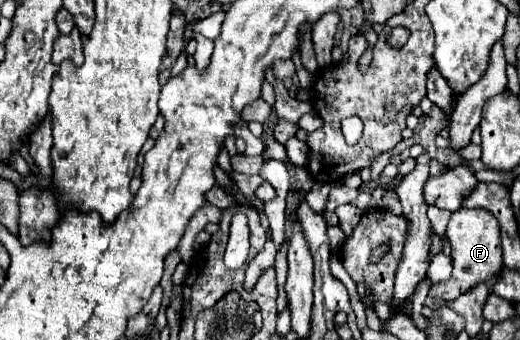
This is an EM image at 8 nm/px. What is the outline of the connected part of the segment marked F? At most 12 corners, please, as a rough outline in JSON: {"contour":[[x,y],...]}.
{"contour":[[458,209],[448,223],[452,277],[426,305],[452,301],[496,279],[500,227],[486,209]]}

